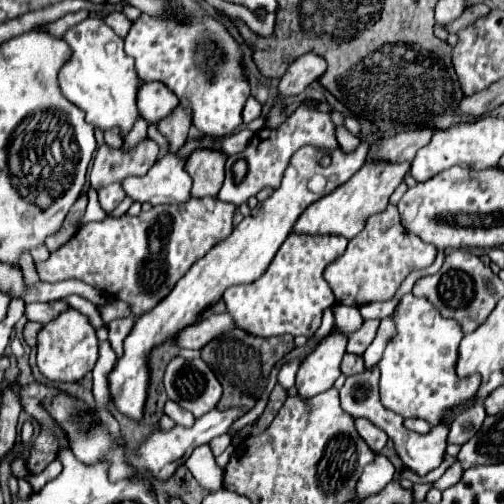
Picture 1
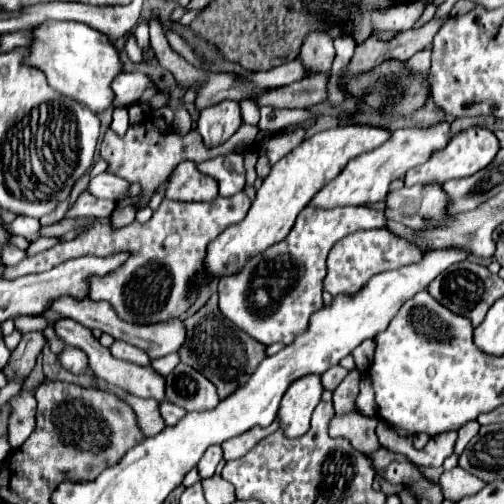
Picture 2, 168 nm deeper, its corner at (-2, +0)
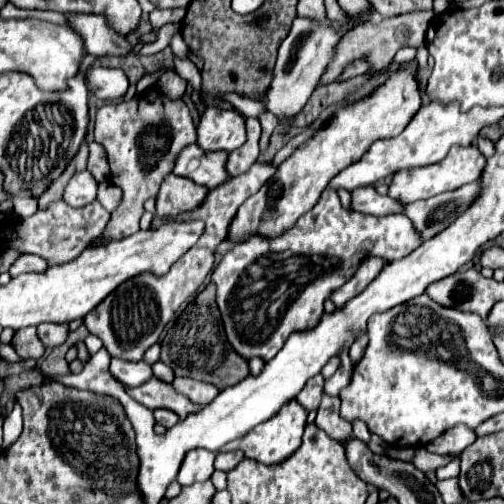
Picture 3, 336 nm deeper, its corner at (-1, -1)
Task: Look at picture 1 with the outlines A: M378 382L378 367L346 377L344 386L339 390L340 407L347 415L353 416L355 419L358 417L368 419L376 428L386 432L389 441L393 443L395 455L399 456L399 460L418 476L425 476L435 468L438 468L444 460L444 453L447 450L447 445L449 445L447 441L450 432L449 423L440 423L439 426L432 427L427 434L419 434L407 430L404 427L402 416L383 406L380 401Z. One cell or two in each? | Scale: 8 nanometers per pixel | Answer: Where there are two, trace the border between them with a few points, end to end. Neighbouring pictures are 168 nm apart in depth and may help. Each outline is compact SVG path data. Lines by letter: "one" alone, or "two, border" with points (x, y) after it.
A: one

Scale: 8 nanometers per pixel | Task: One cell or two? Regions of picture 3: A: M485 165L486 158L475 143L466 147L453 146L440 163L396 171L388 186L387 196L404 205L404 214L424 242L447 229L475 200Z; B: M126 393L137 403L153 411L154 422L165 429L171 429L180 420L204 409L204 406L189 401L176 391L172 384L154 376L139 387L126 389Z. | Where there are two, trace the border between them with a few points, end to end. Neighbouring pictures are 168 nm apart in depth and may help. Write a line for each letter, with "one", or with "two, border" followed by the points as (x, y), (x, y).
A: two, border (479, 180), (468, 182), (453, 190), (446, 190), (434, 196), (408, 202), (404, 206)
B: two, border (152, 410), (155, 408), (168, 408), (180, 419)

